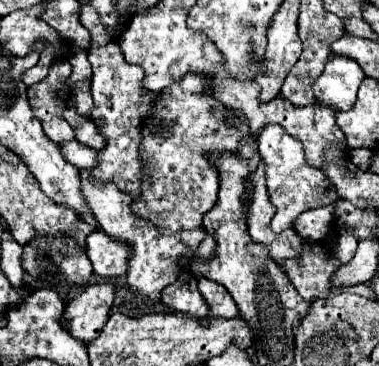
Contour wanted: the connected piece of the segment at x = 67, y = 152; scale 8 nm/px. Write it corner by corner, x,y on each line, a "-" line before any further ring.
75,139
73,141
67,141
67,143
57,143
63,157
73,163
75,167
79,169
85,169
85,167
93,167
93,163
97,163
97,151
93,151
91,147
85,147
81,143
77,143

